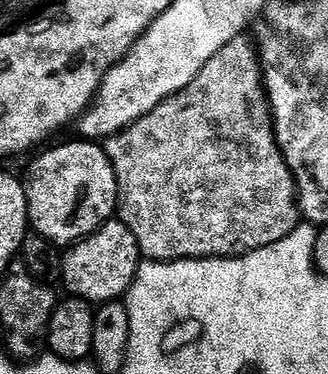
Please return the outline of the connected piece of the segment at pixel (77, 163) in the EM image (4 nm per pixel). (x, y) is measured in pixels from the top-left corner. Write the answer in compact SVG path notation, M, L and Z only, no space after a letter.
M79 142L60 143L42 152L23 180L31 230L57 245L71 245L93 235L118 211L116 178L108 154L99 142Z

